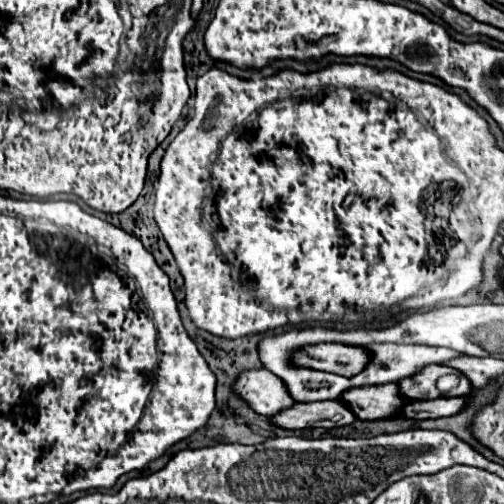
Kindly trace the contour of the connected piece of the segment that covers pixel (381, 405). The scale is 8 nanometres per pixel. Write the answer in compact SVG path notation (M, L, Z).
M394 383L382 387L350 389L344 391L338 399L342 399L342 403L346 401L346 407L350 407L358 419L370 419L370 421L394 417L406 403L406 399L398 395Z

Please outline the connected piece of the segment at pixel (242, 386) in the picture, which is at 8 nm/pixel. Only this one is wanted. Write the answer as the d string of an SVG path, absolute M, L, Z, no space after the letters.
M266 369L242 371L232 383L232 391L258 415L270 417L294 405L286 385Z

